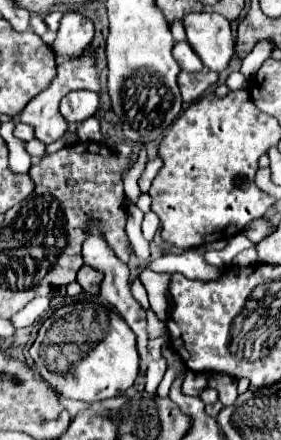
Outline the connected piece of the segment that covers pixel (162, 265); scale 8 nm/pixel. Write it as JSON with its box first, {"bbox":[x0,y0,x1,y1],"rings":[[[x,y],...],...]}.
{"bbox":[145,241,225,281],"rings":[[[215,241],[215,243],[209,243],[209,245],[199,247],[195,251],[187,251],[183,255],[165,255],[165,257],[159,257],[159,259],[147,263],[145,269],[157,271],[157,273],[163,273],[163,271],[183,273],[187,279],[215,281],[221,277],[221,269],[207,265],[203,261],[203,253],[209,249],[221,249],[221,247],[225,247],[225,241]]]}

